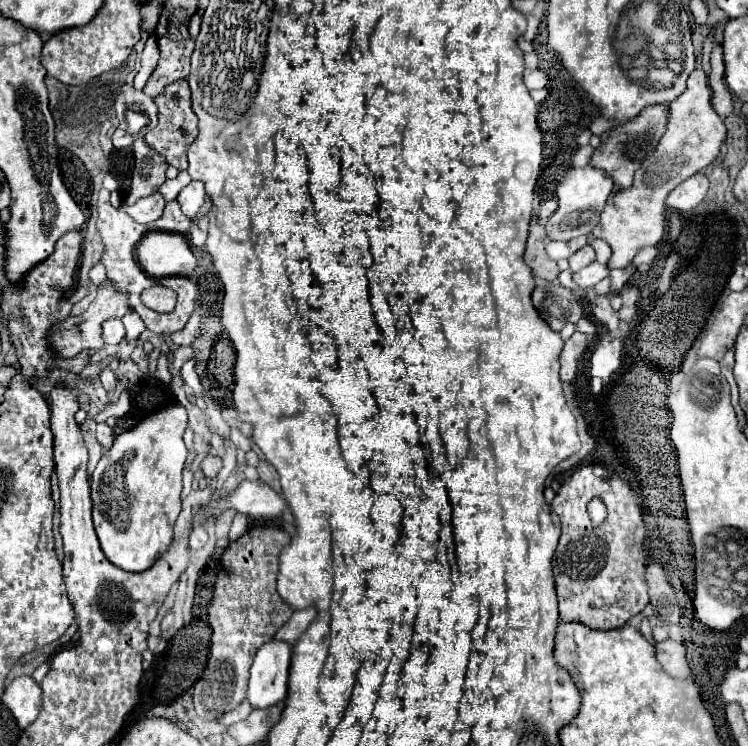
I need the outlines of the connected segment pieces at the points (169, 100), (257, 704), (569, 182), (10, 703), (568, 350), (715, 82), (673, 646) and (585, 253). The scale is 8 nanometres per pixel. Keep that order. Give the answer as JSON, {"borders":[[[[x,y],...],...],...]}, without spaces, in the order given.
{"borders":[[[[186,80],[172,82],[164,90],[164,96],[156,98],[156,106],[158,106],[158,126],[154,126],[150,132],[146,132],[144,138],[156,152],[160,152],[162,156],[168,158],[168,164],[176,166],[178,170],[186,170],[188,168],[186,150],[196,140],[196,134],[198,134],[198,118],[192,112],[192,106],[190,106],[190,86],[188,86],[188,82]]],[[[276,640],[266,642],[250,668],[248,702],[252,708],[268,708],[286,698],[292,650]]],[[[584,166],[584,168],[568,170],[566,176],[562,178],[562,182],[558,184],[558,190],[556,190],[558,210],[546,224],[548,238],[572,240],[578,236],[588,236],[592,232],[592,228],[598,224],[598,214],[602,214],[606,200],[612,194],[612,188],[614,188],[612,178],[606,172],[602,172],[600,168]]],[[[20,676],[10,686],[6,686],[2,700],[10,708],[20,730],[26,730],[38,718],[40,696],[42,690],[30,676]]],[[[574,332],[572,338],[566,340],[564,344],[564,350],[560,354],[560,364],[562,364],[562,370],[560,370],[560,378],[562,382],[566,384],[572,384],[576,380],[576,370],[578,370],[578,364],[582,360],[582,354],[586,352],[588,348],[588,336],[580,334],[580,332]]],[[[714,44],[712,46],[712,72],[710,72],[710,84],[712,84],[712,90],[714,90],[714,96],[712,96],[712,106],[716,110],[716,114],[720,118],[726,118],[732,114],[732,96],[724,84],[724,62],[722,62],[722,46],[720,44]]],[[[664,640],[656,644],[658,650],[658,662],[662,664],[662,668],[674,676],[674,678],[690,678],[692,670],[688,666],[686,660],[686,648],[680,642],[674,640]]],[[[586,244],[582,250],[578,250],[574,256],[570,256],[570,272],[578,272],[582,270],[584,266],[592,264],[596,260],[596,254],[594,254],[594,248],[590,244]]]]}

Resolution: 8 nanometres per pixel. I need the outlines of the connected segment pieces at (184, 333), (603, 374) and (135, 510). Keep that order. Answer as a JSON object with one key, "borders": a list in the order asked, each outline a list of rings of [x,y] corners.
{"borders":[[[[194,312],[194,314],[190,316],[188,324],[186,324],[182,330],[178,330],[178,332],[172,334],[172,342],[178,344],[178,346],[190,346],[190,344],[194,342],[194,338],[196,338],[198,326],[200,326],[200,316]]],[[[608,340],[596,346],[590,358],[590,374],[602,380],[610,378],[622,364],[622,340]]],[[[180,404],[160,408],[150,416],[146,416],[132,430],[118,434],[114,438],[114,446],[102,456],[102,460],[98,462],[92,474],[92,482],[90,482],[92,504],[94,504],[92,520],[100,540],[100,548],[114,566],[126,572],[148,570],[158,560],[158,556],[166,552],[166,548],[172,542],[172,522],[176,522],[182,510],[180,504],[182,468],[186,462],[186,446],[182,440],[184,430],[186,430],[186,410]]]]}

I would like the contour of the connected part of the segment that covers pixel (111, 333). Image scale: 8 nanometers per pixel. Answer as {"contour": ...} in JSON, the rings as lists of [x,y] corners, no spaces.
{"contour":[[[108,320],[104,324],[104,342],[106,344],[120,344],[124,338],[122,320]]]}

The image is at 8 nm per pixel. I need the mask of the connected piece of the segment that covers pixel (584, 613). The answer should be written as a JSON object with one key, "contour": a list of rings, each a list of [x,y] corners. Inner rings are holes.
{"contour":[[[598,464],[580,466],[558,490],[556,498],[552,500],[552,510],[558,514],[558,518],[564,526],[554,560],[552,560],[556,592],[558,592],[558,602],[560,602],[560,620],[562,622],[580,622],[580,624],[584,624],[588,628],[596,628],[596,630],[622,628],[632,616],[640,614],[646,608],[646,604],[650,602],[648,586],[646,586],[646,578],[644,578],[648,565],[648,554],[644,543],[646,528],[642,517],[642,506],[638,506],[632,488],[622,478],[618,478],[616,474],[608,472],[606,468],[602,468]],[[594,496],[602,498],[608,508],[608,520],[604,520],[600,526],[592,526],[588,512],[586,512],[586,504]]]}

